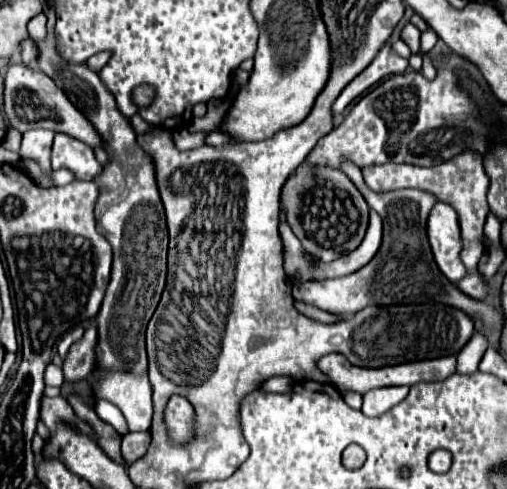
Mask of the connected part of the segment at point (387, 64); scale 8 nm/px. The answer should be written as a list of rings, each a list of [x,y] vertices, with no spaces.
[[[385,45],[385,47],[377,53],[377,57],[371,61],[371,65],[369,65],[363,73],[359,73],[359,75],[341,91],[341,95],[339,95],[337,101],[333,103],[333,113],[343,113],[345,107],[347,107],[355,97],[359,97],[363,91],[370,89],[371,85],[375,85],[375,83],[381,81],[383,77],[403,73],[403,71],[407,69],[407,65],[409,65],[407,59],[399,57],[399,55],[391,49],[391,45]]]

